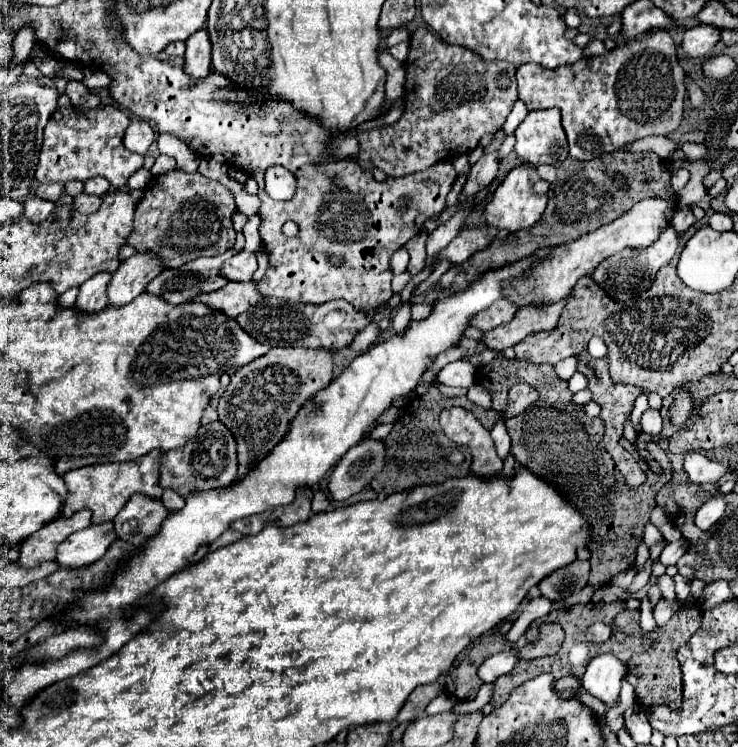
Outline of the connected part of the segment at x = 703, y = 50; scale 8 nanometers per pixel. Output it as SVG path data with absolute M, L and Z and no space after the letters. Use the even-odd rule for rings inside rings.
M696 25L686 29L682 39L682 49L690 57L706 55L720 39L720 31L714 25Z

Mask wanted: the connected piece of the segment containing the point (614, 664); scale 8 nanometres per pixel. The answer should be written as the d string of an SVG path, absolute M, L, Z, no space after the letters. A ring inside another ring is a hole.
M610 653L600 655L588 663L586 673L582 677L582 687L590 695L600 699L606 705L606 709L612 709L618 705L620 699L622 675L626 675L626 665L622 665Z

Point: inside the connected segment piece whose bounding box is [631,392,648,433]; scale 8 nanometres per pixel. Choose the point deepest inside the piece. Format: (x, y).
(641, 404)

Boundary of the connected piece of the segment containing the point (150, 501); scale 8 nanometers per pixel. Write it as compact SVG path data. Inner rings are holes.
M134 493L114 519L116 533L122 541L130 545L140 545L140 541L156 533L166 515L168 509L160 499L148 497L144 493Z

